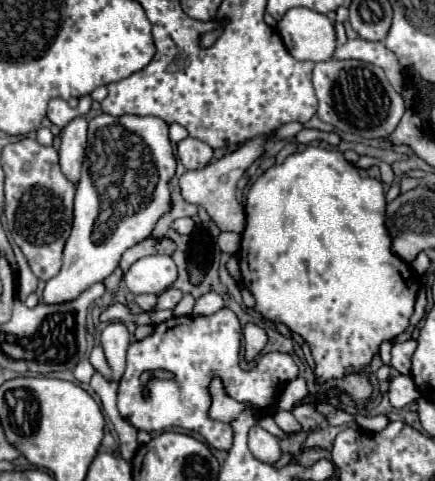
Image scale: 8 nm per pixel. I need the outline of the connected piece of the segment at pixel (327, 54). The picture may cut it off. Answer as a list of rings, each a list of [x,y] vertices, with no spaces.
[[[291,8],[277,24],[287,50],[297,60],[323,62],[331,60],[337,48],[333,22],[315,10]]]

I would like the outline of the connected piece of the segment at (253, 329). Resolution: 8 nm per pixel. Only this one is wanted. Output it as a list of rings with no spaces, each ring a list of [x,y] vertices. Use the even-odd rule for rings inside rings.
[[[247,324],[243,328],[243,336],[245,336],[245,360],[253,362],[255,356],[263,350],[263,346],[267,342],[267,334],[263,328],[259,328],[255,324]]]

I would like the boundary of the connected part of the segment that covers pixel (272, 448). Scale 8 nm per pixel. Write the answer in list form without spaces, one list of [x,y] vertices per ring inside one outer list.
[[[255,424],[249,430],[249,450],[253,452],[253,456],[257,460],[267,462],[267,464],[275,464],[281,456],[277,438],[273,434],[269,434],[267,430],[263,430],[259,424]]]

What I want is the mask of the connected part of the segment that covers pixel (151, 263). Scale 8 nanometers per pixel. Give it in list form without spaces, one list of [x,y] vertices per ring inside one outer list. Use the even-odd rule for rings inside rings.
[[[145,256],[125,274],[125,286],[131,294],[161,294],[177,278],[177,266],[171,256]]]

